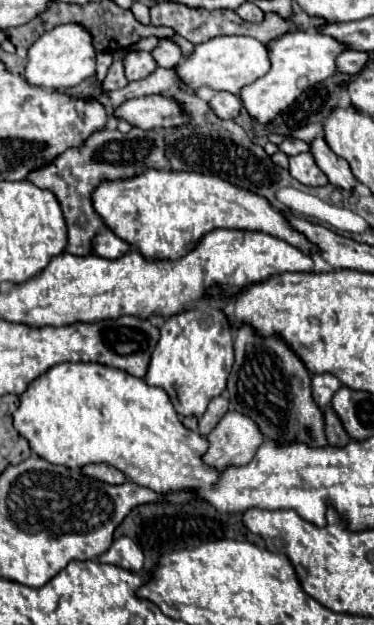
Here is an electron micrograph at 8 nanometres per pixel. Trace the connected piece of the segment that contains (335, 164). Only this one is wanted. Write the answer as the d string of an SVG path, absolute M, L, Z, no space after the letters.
M315 137L309 147L317 167L327 175L331 185L341 189L353 189L357 179L353 179L353 173L349 171L349 163L345 163L345 159L335 155L323 137Z

